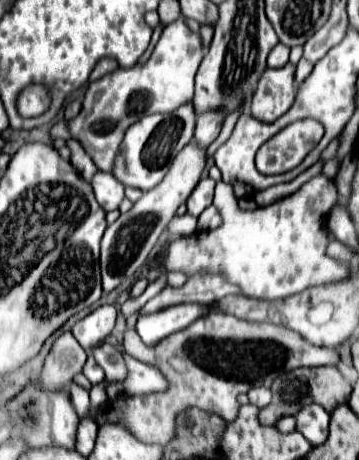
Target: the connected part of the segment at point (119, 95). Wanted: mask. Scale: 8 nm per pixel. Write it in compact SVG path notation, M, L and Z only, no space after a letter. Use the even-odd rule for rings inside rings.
M178 17L164 27L152 57L144 65L134 65L130 69L120 67L104 75L102 79L90 83L80 115L68 121L72 139L78 139L82 143L84 151L92 157L100 171L112 171L116 153L120 153L120 143L130 125L140 121L144 115L172 113L180 105L192 101L194 75L198 71L200 61L200 35L188 29L184 17Z

